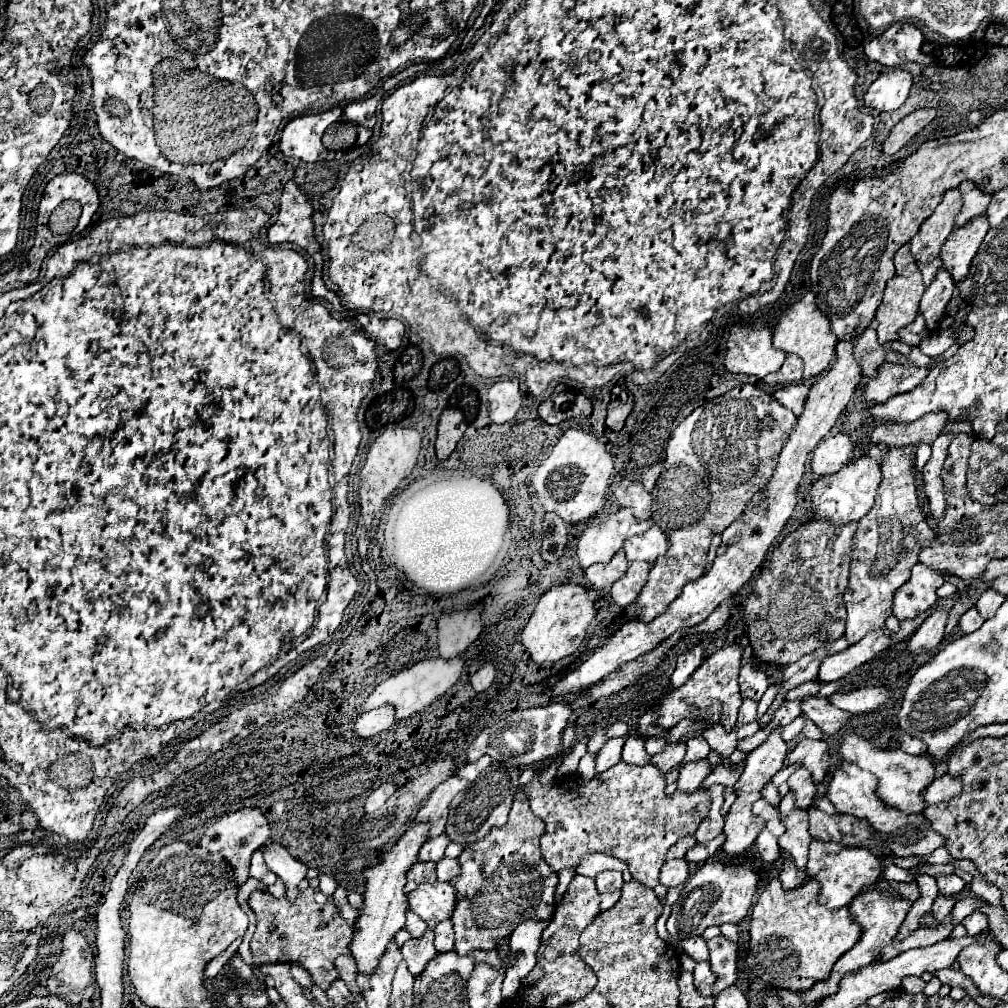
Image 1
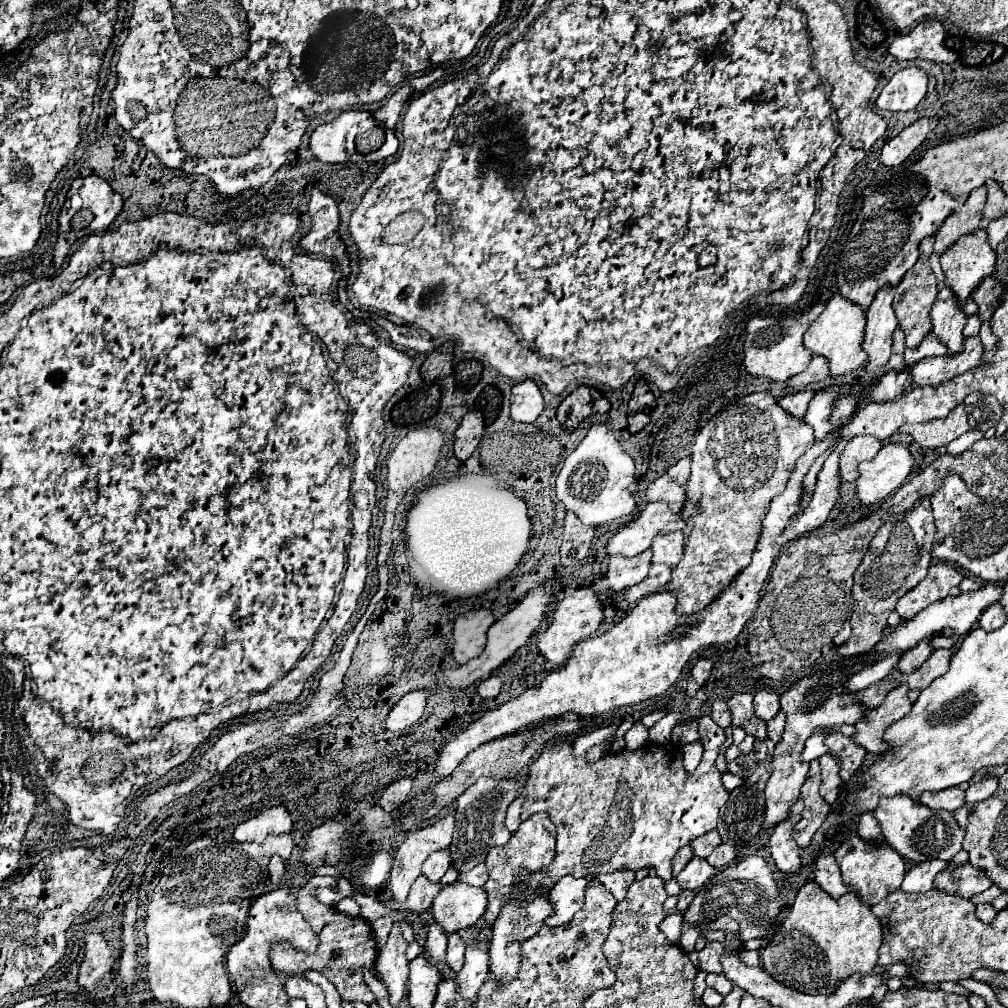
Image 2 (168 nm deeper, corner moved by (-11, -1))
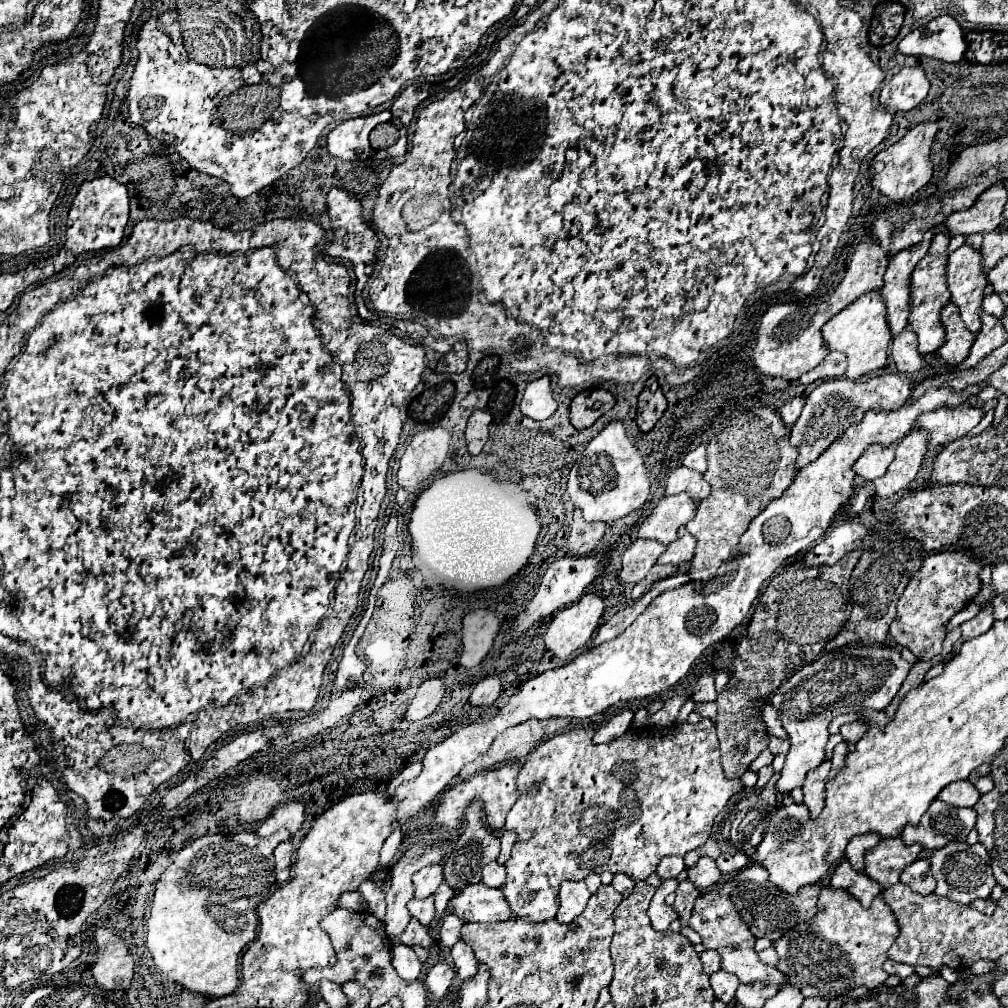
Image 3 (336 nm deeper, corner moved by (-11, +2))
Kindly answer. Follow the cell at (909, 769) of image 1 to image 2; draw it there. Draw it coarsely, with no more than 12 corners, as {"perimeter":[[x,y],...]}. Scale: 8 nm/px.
{"perimeter":[[960,787],[926,791],[918,803],[932,811],[956,811],[966,803]]}

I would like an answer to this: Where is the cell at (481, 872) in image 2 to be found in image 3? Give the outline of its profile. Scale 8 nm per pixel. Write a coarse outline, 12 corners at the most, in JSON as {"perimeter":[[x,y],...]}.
{"perimeter":[[498,862],[484,866],[482,882],[500,888],[506,868]]}

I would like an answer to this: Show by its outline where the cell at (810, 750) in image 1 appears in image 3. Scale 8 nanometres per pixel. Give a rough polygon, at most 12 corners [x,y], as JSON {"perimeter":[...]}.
{"perimeter":[[862,722],[840,728],[844,740],[854,746],[868,730]]}

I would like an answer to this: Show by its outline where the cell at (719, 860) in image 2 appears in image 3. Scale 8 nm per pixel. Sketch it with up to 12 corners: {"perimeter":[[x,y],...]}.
{"perimeter":[[744,852],[720,854],[716,860],[724,876],[740,872],[748,864]]}

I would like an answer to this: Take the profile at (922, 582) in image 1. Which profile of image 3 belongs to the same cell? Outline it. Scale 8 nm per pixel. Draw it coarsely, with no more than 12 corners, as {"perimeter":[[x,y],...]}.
{"perimeter":[[928,554],[898,600],[890,636],[918,660],[942,652],[982,562]]}

